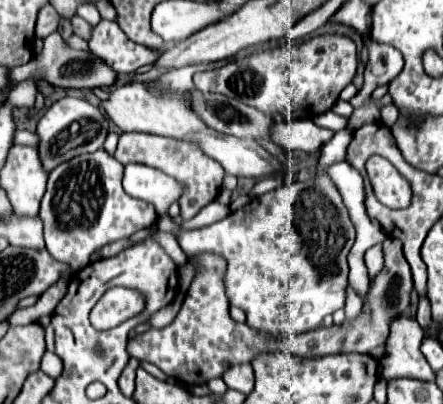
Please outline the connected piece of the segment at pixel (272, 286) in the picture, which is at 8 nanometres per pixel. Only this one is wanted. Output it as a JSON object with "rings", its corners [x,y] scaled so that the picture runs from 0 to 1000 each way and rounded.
{"rings":[[[763,322],[749,337],[749,347],[731,356],[722,396],[713,406],[713,421],[722,431],[718,441],[695,446],[695,450],[673,450],[664,460],[637,460],[596,485],[569,490],[551,515],[515,530],[510,535],[515,545],[497,545],[497,550],[483,550],[483,554],[447,564],[447,569],[406,569],[406,564],[397,564],[397,554],[388,550],[384,535],[361,540],[357,564],[375,569],[375,574],[393,574],[402,584],[402,599],[420,629],[420,639],[424,639],[420,653],[402,663],[406,713],[424,718],[433,688],[451,673],[451,653],[442,653],[442,639],[451,629],[479,624],[510,644],[506,713],[510,713],[519,757],[546,762],[555,772],[555,802],[564,802],[564,812],[573,812],[582,822],[596,822],[600,832],[655,842],[659,832],[718,817],[718,807],[727,807],[727,792],[736,782],[777,762],[781,713],[786,713],[781,634],[799,604],[804,579],[799,579],[799,559],[790,550],[786,520],[772,505],[772,485],[767,485],[763,465],[749,455],[749,446],[740,441],[740,431],[731,426],[731,411],[777,396],[790,342],[795,342],[790,322]]]}

